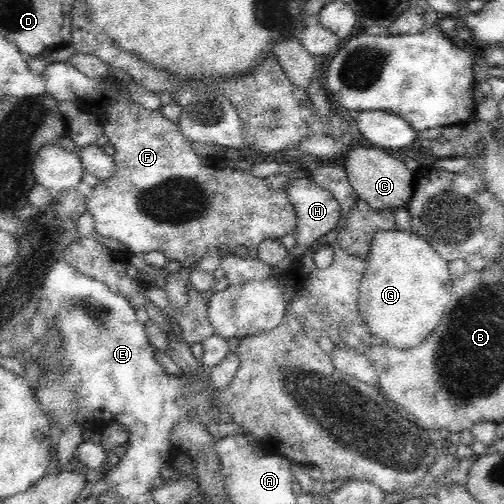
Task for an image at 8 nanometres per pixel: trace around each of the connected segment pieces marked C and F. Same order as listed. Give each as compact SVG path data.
M349 147L349 152L344 160L345 174L359 199L369 204L373 211L384 209L404 208L412 198L415 172L404 164L405 162L388 156L380 148Z
M120 100L120 104L110 104L110 106L108 106L106 109L106 118L104 118L102 125L105 137L108 138L109 144L112 144L116 150L113 155L115 169L110 178L99 181L98 184L95 185L94 191L90 193L90 196L87 196L87 199L85 200L87 211L94 218L95 232L124 243L126 248L128 248L127 250L132 254L142 256L147 252L157 250L164 254L167 261L178 261L182 263L183 266L190 266L193 268L203 260L206 252L211 248L216 248L220 257L224 256L224 254L234 254L238 246L244 246L253 252L263 240L281 239L283 236L286 236L288 232L293 232L297 227L296 211L286 194L290 180L287 181L281 190L275 190L273 187L269 187L264 179L252 175L250 170L242 171L236 169L236 165L230 161L230 159L216 156L209 160L205 160L194 153L194 150L190 147L192 142L180 133L176 122L172 122L162 115L161 109L150 110L140 106L140 104L136 103L134 100L130 102Z

